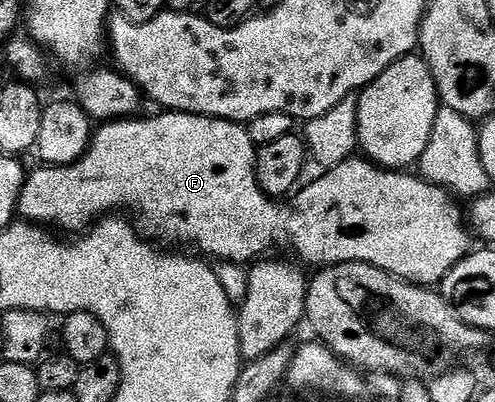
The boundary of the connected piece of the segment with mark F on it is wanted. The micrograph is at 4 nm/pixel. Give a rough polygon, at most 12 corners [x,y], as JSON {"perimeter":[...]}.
{"perimeter":[[103,122],[26,176],[18,215],[250,265],[370,263],[441,284],[471,254],[455,196],[344,160],[289,201],[243,124]]}

